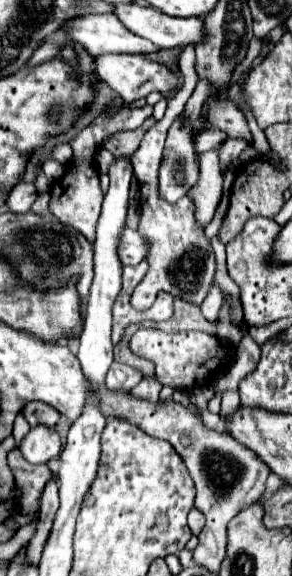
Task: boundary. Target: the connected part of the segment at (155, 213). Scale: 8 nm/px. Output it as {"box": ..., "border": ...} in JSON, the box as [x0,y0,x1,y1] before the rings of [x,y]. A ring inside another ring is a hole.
{"box":[131,46,217,310],"border":[[[185,46],[183,54],[179,58],[179,72],[181,72],[183,84],[173,96],[169,96],[163,120],[153,124],[145,132],[141,146],[131,156],[135,176],[139,180],[139,192],[141,192],[139,230],[141,230],[141,234],[145,234],[149,238],[149,244],[151,244],[151,252],[147,258],[149,272],[131,296],[131,302],[137,310],[147,310],[149,304],[155,302],[155,296],[159,292],[167,292],[175,298],[183,298],[195,306],[201,306],[209,294],[209,288],[211,288],[213,276],[215,276],[215,268],[217,268],[215,254],[213,254],[209,240],[205,238],[203,226],[195,220],[193,200],[189,196],[185,196],[179,202],[169,204],[167,200],[163,200],[159,196],[159,162],[161,162],[161,152],[163,152],[167,130],[173,124],[173,118],[177,118],[177,114],[181,114],[181,110],[185,108],[189,96],[193,94],[193,90],[197,86],[197,72],[193,70],[193,62],[195,62],[195,48]]]}

